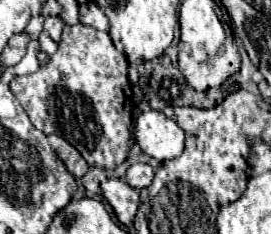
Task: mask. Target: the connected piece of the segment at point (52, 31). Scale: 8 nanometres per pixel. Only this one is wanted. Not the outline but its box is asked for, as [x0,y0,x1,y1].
[43,17,65,41]

